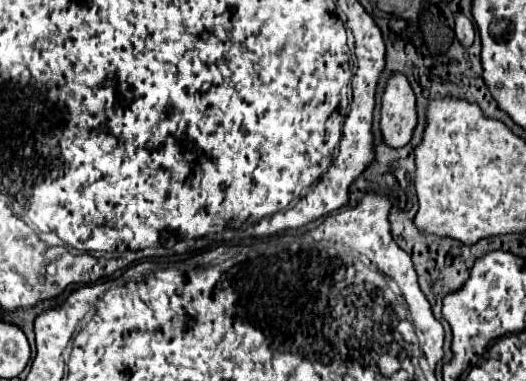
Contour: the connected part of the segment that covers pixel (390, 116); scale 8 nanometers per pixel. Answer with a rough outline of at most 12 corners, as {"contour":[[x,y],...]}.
{"contour":[[393,73],[381,97],[381,135],[401,149],[417,125],[415,95]]}

